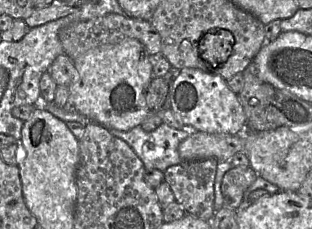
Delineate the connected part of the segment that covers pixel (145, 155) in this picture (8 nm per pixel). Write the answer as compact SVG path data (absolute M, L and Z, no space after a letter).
M166 123L151 132L146 132L141 126L128 131L108 128L116 137L128 143L146 169L165 171L183 160L179 155L179 144L189 136L186 130L175 129Z

